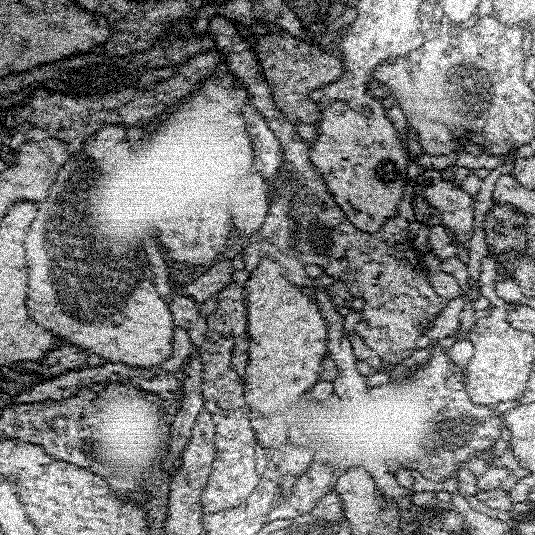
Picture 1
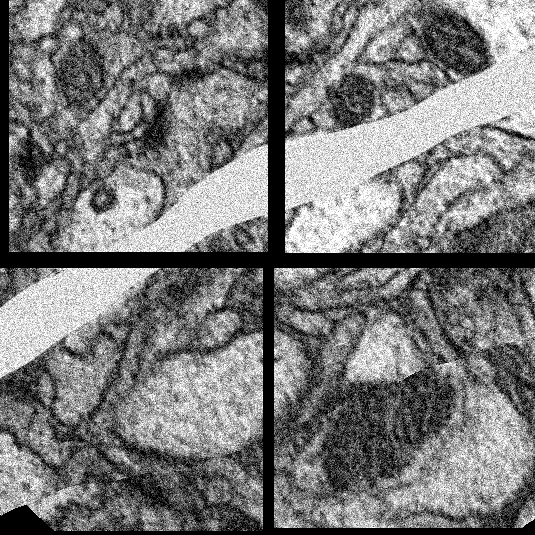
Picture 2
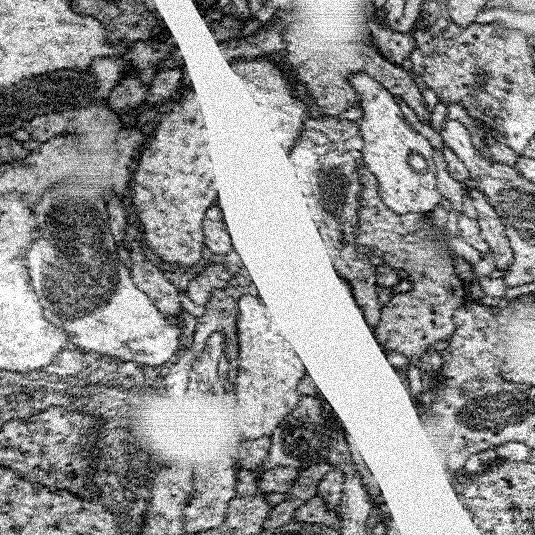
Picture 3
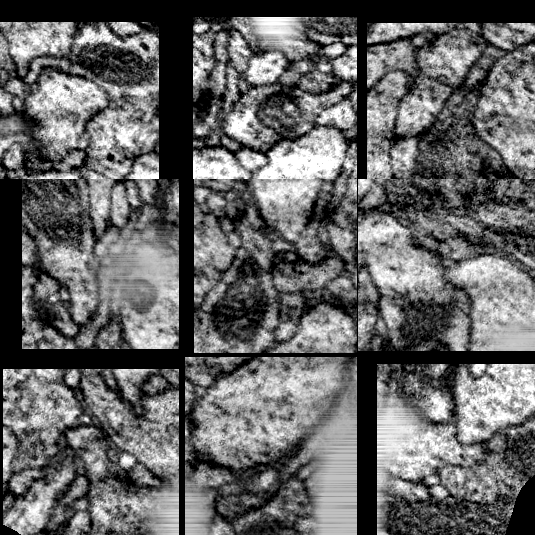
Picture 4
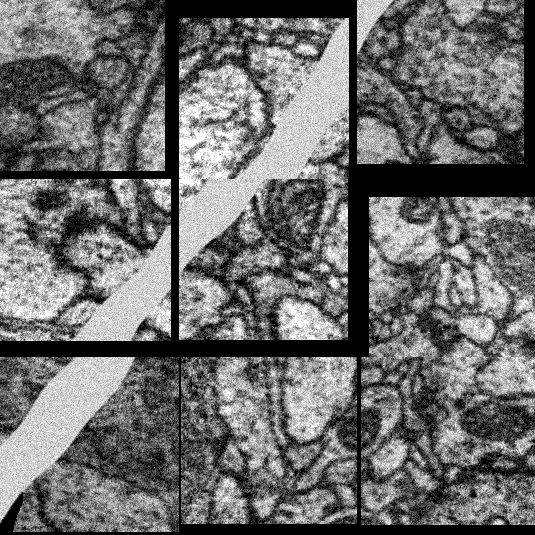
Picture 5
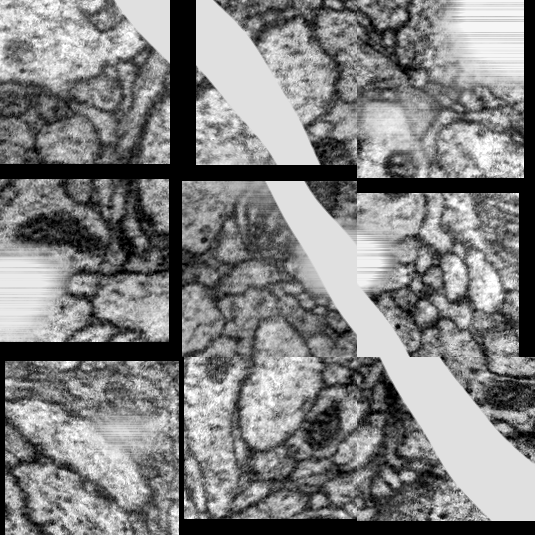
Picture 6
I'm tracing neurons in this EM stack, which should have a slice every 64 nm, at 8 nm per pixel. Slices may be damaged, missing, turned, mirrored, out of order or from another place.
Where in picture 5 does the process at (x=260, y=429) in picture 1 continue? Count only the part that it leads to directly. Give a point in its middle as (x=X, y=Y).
(x=300, y=456)

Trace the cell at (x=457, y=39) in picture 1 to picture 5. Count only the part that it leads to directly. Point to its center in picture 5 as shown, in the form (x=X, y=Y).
(x=460, y=69)

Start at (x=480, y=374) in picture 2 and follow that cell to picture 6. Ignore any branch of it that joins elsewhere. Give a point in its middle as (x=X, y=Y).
(x=94, y=337)

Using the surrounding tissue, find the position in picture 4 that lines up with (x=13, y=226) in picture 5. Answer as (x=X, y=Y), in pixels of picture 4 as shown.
(x=497, y=372)

